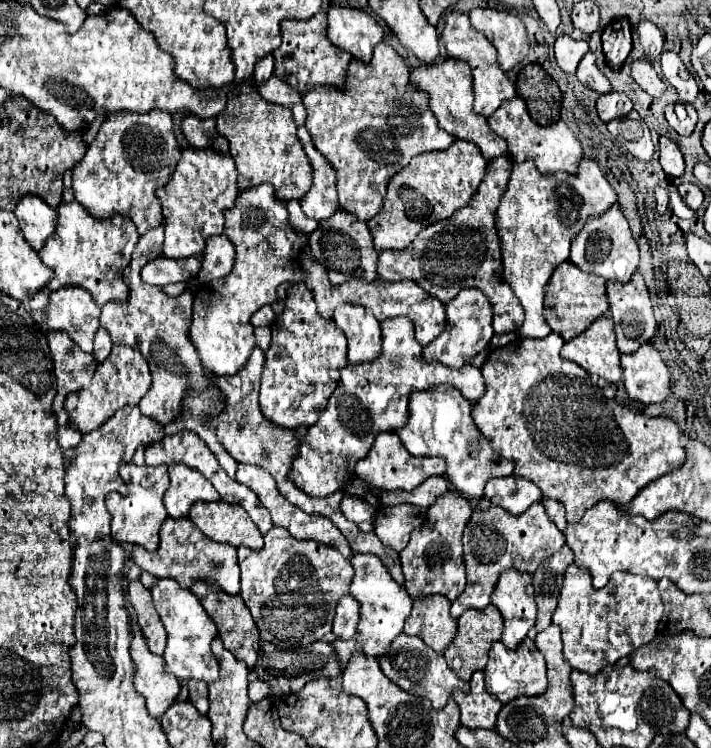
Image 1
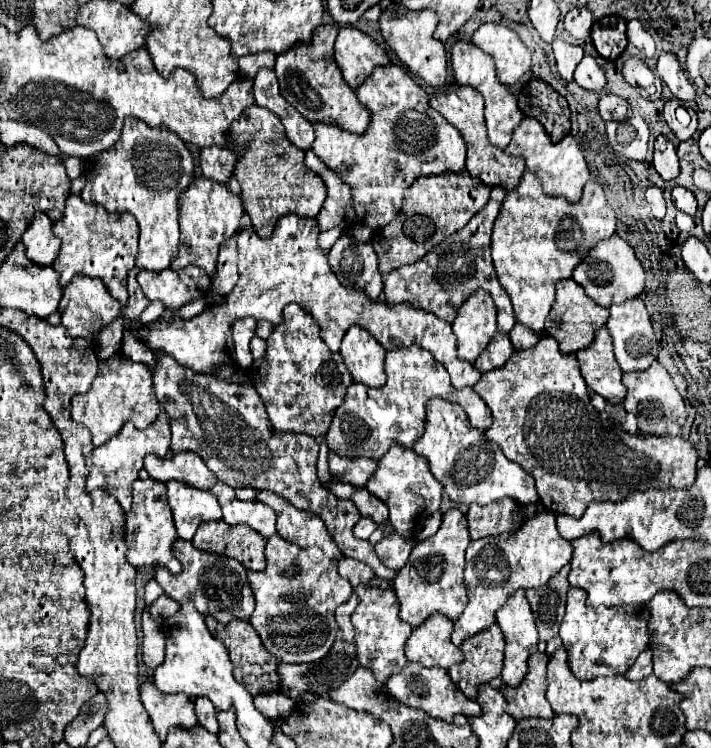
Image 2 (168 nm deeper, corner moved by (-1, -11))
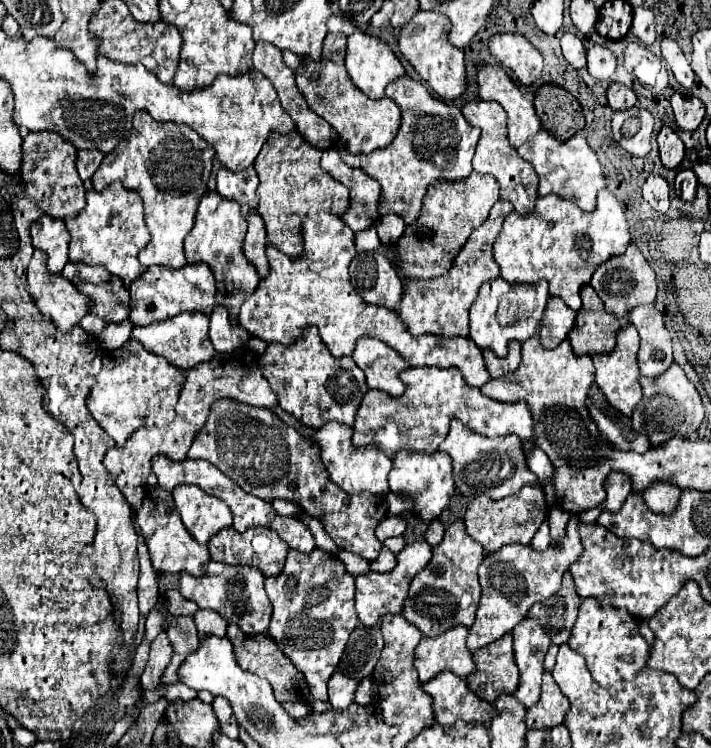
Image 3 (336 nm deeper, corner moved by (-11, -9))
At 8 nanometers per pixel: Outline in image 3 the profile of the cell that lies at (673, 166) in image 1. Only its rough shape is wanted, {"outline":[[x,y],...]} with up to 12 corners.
{"outline":[[671,126],[657,134],[663,166],[677,168],[685,146]]}

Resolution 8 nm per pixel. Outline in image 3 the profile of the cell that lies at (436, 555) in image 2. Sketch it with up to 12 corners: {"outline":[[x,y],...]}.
{"outline":[[461,520],[413,578],[403,616],[423,636],[471,626],[483,546]]}

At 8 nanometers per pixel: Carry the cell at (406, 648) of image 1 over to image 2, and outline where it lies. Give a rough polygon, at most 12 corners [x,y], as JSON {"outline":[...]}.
{"outline":[[407,662],[385,682],[391,696],[433,718],[481,708],[445,668]]}

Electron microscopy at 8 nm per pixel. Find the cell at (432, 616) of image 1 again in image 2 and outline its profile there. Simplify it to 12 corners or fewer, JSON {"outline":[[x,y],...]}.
{"outline":[[433,614],[405,642],[409,662],[449,668],[463,660],[453,622]]}

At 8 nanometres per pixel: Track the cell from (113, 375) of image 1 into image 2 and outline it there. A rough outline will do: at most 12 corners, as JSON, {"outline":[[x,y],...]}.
{"outline":[[123,352],[71,400],[71,416],[101,446],[125,422],[161,412],[151,370]]}

